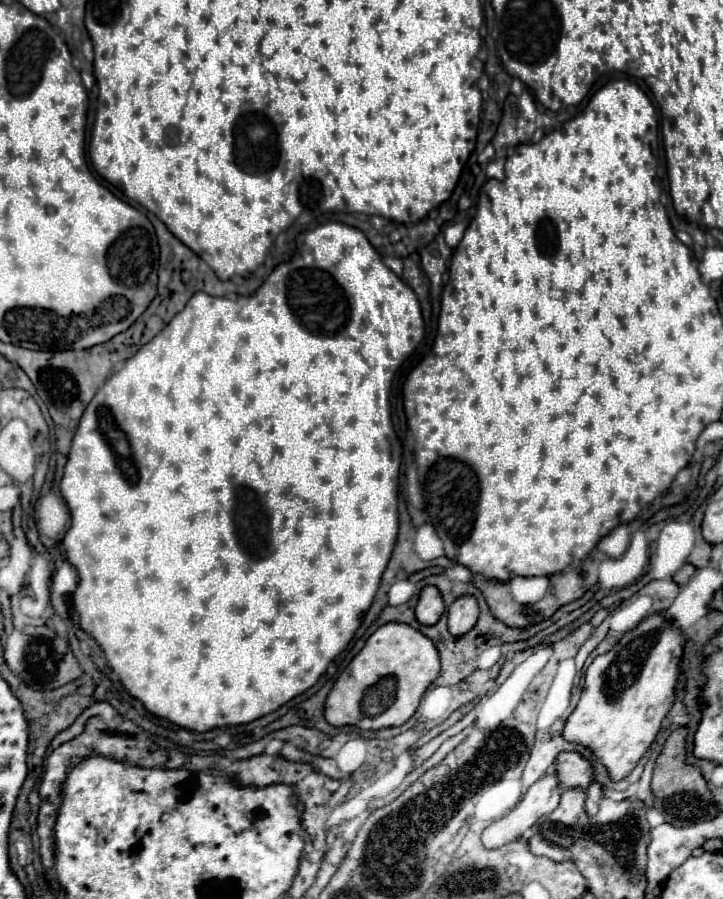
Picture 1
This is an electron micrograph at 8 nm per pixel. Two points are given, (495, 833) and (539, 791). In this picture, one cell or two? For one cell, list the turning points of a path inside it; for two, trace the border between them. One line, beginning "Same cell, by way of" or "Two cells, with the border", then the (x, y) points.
Same cell, by way of (529, 803)

